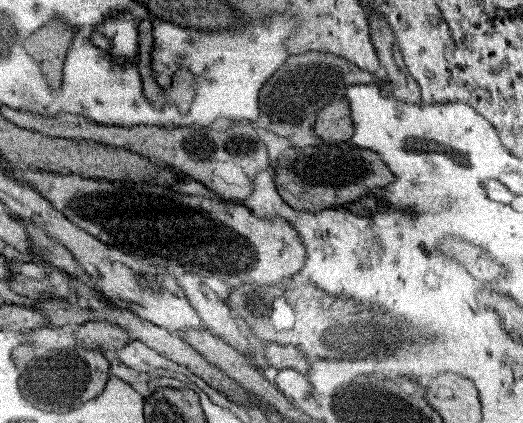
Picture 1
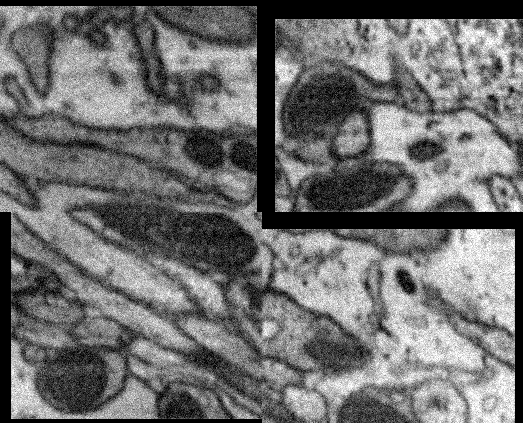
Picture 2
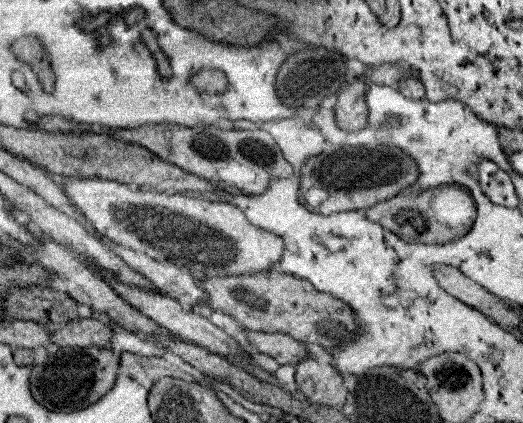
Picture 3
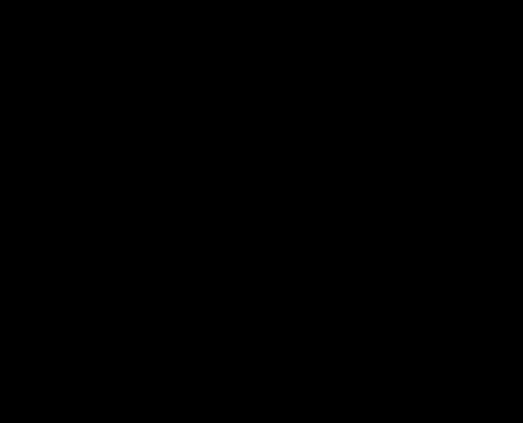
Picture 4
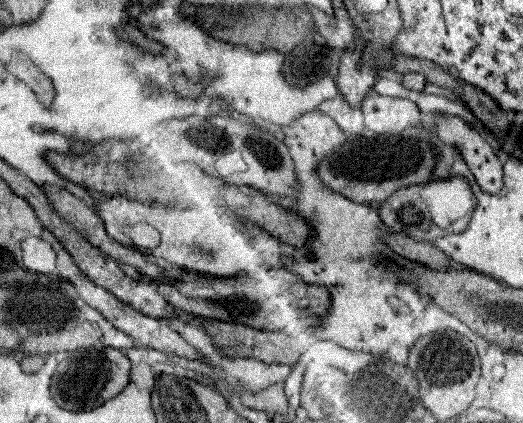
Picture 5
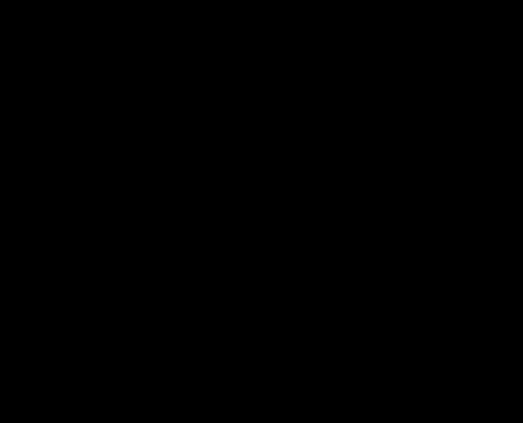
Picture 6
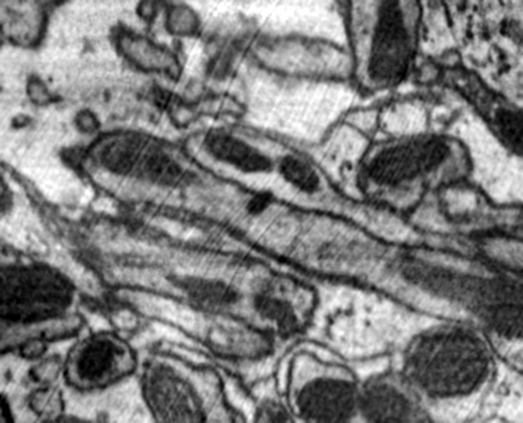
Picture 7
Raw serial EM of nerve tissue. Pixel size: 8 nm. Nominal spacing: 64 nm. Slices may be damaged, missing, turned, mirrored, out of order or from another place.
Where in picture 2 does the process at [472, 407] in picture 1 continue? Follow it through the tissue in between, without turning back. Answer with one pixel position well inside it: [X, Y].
[442, 411]

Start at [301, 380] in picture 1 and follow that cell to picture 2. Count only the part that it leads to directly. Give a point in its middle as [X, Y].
[307, 406]

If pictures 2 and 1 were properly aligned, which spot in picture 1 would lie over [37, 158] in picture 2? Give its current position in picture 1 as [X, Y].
[51, 151]

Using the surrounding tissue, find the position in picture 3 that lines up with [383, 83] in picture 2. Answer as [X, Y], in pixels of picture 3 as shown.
[372, 67]

